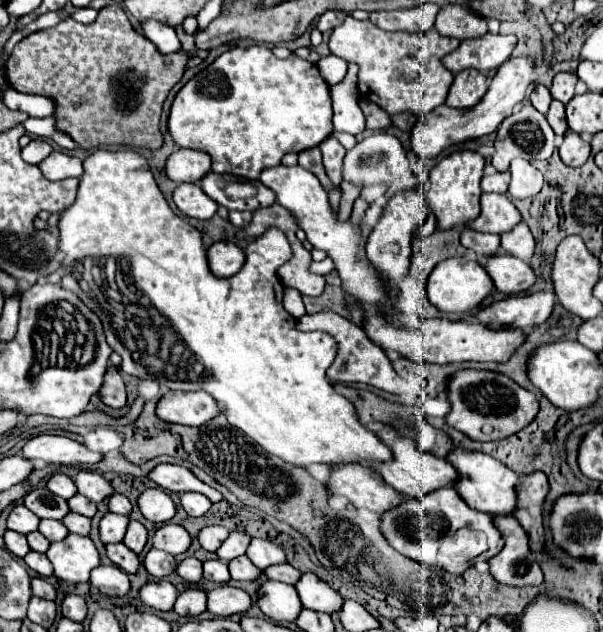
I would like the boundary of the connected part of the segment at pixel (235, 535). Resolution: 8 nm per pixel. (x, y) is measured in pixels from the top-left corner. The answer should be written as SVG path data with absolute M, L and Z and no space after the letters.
M232 531L228 535L228 539L218 547L216 555L220 561L228 563L230 559L238 557L238 555L244 555L246 553L246 545L250 543L250 537L246 533L240 533L240 531Z

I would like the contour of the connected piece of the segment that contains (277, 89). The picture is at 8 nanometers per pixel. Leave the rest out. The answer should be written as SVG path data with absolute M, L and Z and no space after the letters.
M264 45L234 47L194 75L178 91L168 115L168 131L178 147L190 147L208 153L212 157L214 173L230 173L254 181L262 169L280 165L280 159L286 153L300 153L304 149L316 147L332 135L334 127L328 89L328 83L322 79L314 63L308 63L296 55L278 59Z

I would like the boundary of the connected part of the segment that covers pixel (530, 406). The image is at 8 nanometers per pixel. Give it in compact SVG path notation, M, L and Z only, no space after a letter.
M464 369L448 381L450 413L446 425L462 431L474 441L500 441L524 429L538 413L538 399L534 393L516 385L510 377L494 371Z

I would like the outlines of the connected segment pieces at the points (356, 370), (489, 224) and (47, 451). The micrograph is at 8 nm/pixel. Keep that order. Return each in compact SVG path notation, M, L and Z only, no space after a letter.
M322 309L314 315L304 315L302 319L298 319L298 329L302 329L302 331L326 331L338 341L338 355L336 355L334 363L330 365L330 369L326 371L326 377L332 383L366 383L366 385L378 387L378 389L388 391L388 393L396 393L396 395L406 393L406 389L408 389L406 381L402 377L398 377L398 373L392 369L392 363L386 357L386 353L382 351L382 347L372 343L366 337L362 327L344 319L336 311Z
M482 193L480 215L470 223L472 229L482 233L504 233L520 223L520 213L506 195Z
M62 435L32 437L22 447L22 457L30 461L46 461L56 465L84 465L84 463L98 463L102 459L100 453L92 453L82 443Z

